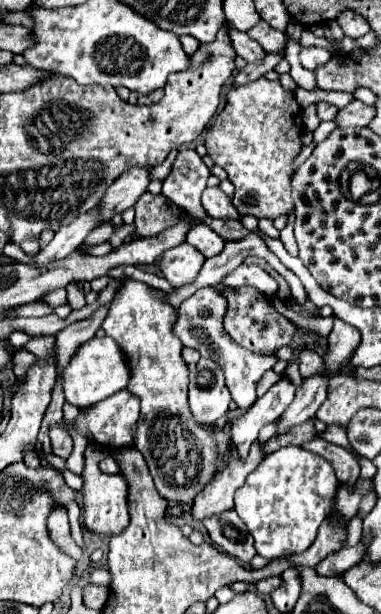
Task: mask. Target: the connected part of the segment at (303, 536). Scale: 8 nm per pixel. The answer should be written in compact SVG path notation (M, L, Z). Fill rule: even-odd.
M281 447L265 457L235 493L235 511L253 535L257 554L272 560L285 553L305 551L331 511L331 497L337 485L331 465L303 447Z

